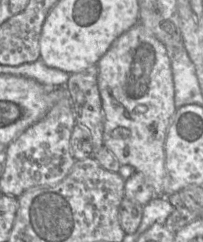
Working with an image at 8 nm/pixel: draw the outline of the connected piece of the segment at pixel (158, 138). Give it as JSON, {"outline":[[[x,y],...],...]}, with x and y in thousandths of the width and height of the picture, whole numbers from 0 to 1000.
{"outline":[[[685,91],[645,120],[591,145],[542,190],[527,215],[498,236],[478,260],[483,281],[483,368],[502,417],[507,492],[512,492],[512,607],[522,607],[581,661],[591,682],[635,682],[665,698],[675,715],[695,715],[724,760],[759,789],[759,814],[813,814],[803,798],[803,752],[818,731],[813,694],[813,579],[823,541],[852,479],[867,463],[857,426],[857,343],[842,285],[842,252],[833,223],[808,186],[754,153],[724,120]]]}

